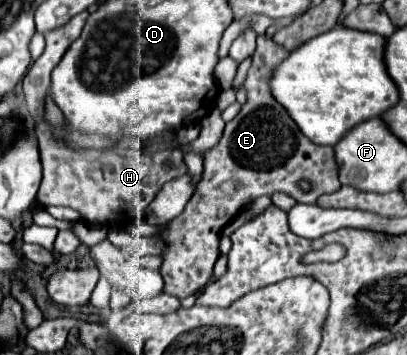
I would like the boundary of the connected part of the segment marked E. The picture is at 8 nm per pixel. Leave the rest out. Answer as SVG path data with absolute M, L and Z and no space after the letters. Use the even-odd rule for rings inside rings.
M267 35L257 37L257 49L245 79L247 103L241 107L237 117L225 125L221 141L205 155L203 179L183 213L161 231L163 239L169 243L161 265L161 277L165 281L163 291L169 295L179 299L187 297L209 281L213 265L219 259L221 229L233 221L251 199L287 193L297 203L315 203L317 197L341 189L333 149L307 141L291 117L287 117L285 109L269 95L267 85L271 73L283 57L287 57L287 49L283 45L277 45ZM299 179L309 179L313 183L313 191L303 193L297 187Z

